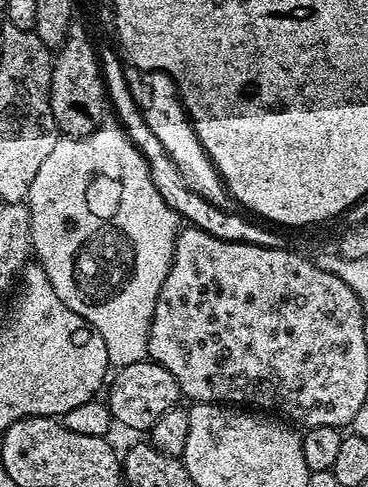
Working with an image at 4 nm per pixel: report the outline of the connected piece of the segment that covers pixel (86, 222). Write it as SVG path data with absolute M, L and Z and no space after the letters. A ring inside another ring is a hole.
M103 123L96 131L86 137L62 136L56 143L51 155L47 155L45 162L39 166L39 175L35 175L35 183L31 183L31 191L27 198L29 214L31 215L31 231L33 232L32 248L39 256L39 263L47 271L47 277L51 279L51 285L55 287L55 293L71 311L75 311L88 325L103 339L107 347L109 364L113 367L130 365L146 360L149 352L149 328L155 311L155 303L159 299L159 291L163 287L163 279L167 279L167 271L173 262L173 252L179 232L179 218L177 212L170 207L159 195L155 183L149 174L149 163L145 156L137 150L137 146L129 137L129 134L121 128L120 124Z

